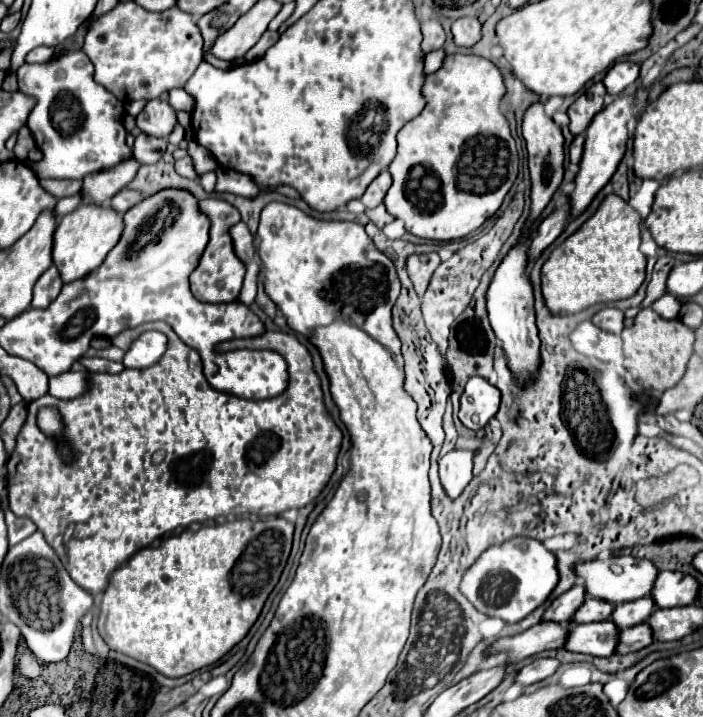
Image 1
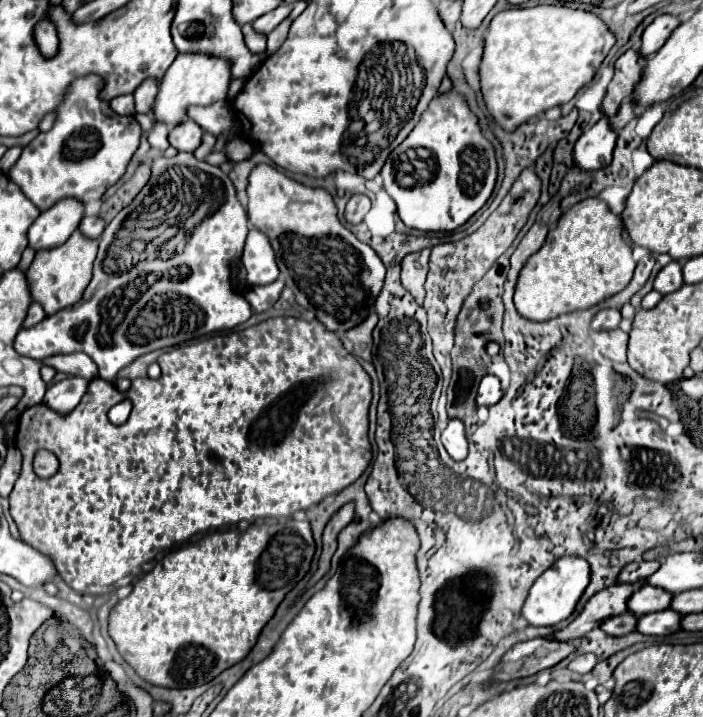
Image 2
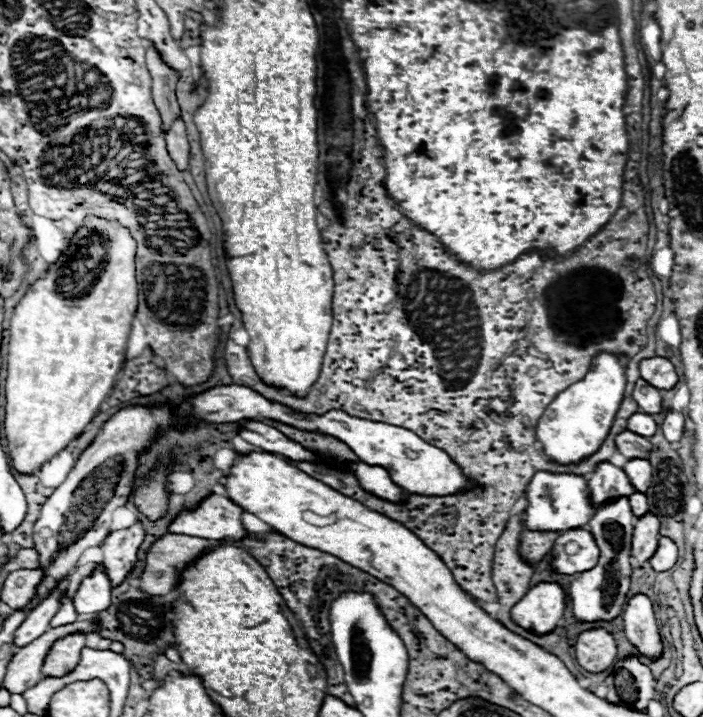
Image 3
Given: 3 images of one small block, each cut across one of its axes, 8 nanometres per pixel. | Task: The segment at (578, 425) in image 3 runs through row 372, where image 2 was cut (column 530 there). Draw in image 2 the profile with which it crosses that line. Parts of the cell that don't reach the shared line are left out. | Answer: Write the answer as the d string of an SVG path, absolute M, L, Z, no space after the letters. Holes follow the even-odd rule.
M562 556L532 584L522 606L522 618L526 618L528 624L532 626L554 626L566 620L574 612L576 602L584 592L584 586L588 586L588 582L590 582L590 564L578 556Z

